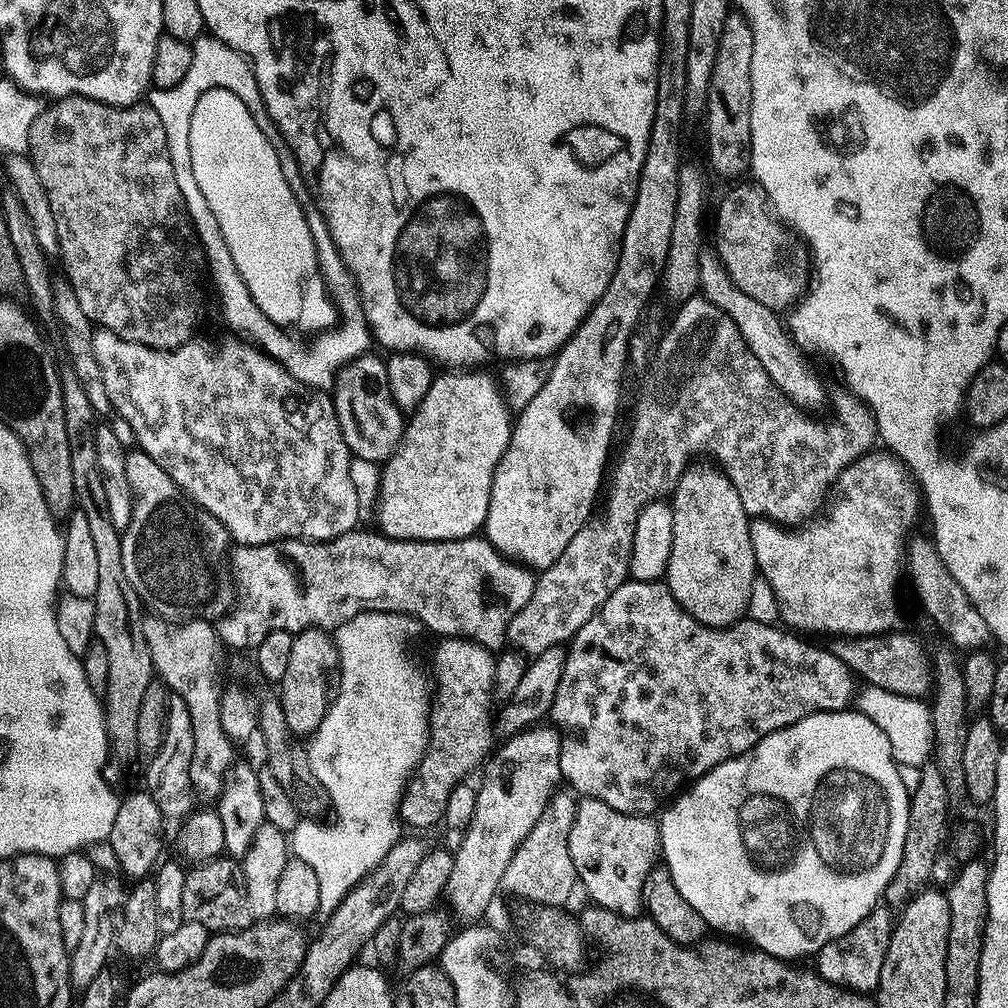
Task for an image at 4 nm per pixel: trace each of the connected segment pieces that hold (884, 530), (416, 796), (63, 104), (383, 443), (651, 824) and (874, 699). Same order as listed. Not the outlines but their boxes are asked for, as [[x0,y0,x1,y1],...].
[[750,450,922,638],[398,638,496,828],[26,96,206,350],[330,355,406,464],[570,798,661,918],[855,684,932,770]]

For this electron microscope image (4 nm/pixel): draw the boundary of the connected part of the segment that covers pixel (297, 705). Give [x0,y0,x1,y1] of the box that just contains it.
[278,628,338,737]

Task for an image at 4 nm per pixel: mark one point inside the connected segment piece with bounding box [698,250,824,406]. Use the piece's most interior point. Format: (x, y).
(768, 337)

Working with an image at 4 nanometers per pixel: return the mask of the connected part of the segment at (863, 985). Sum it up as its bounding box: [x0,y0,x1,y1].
[814,907,893,993]

